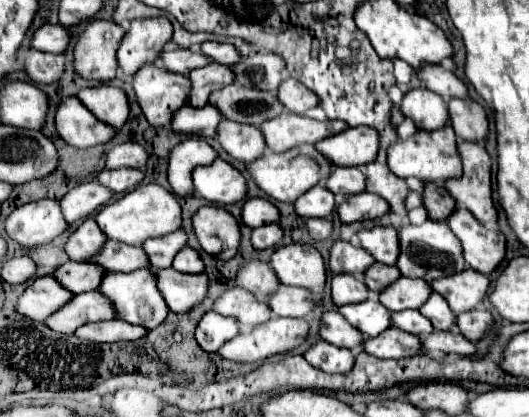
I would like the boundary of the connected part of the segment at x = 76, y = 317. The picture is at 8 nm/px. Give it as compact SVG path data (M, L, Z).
M94 292L76 294L68 304L58 308L52 316L44 320L44 324L60 334L72 334L78 326L98 320L112 320L114 310L110 310L110 302L106 304L104 298Z

